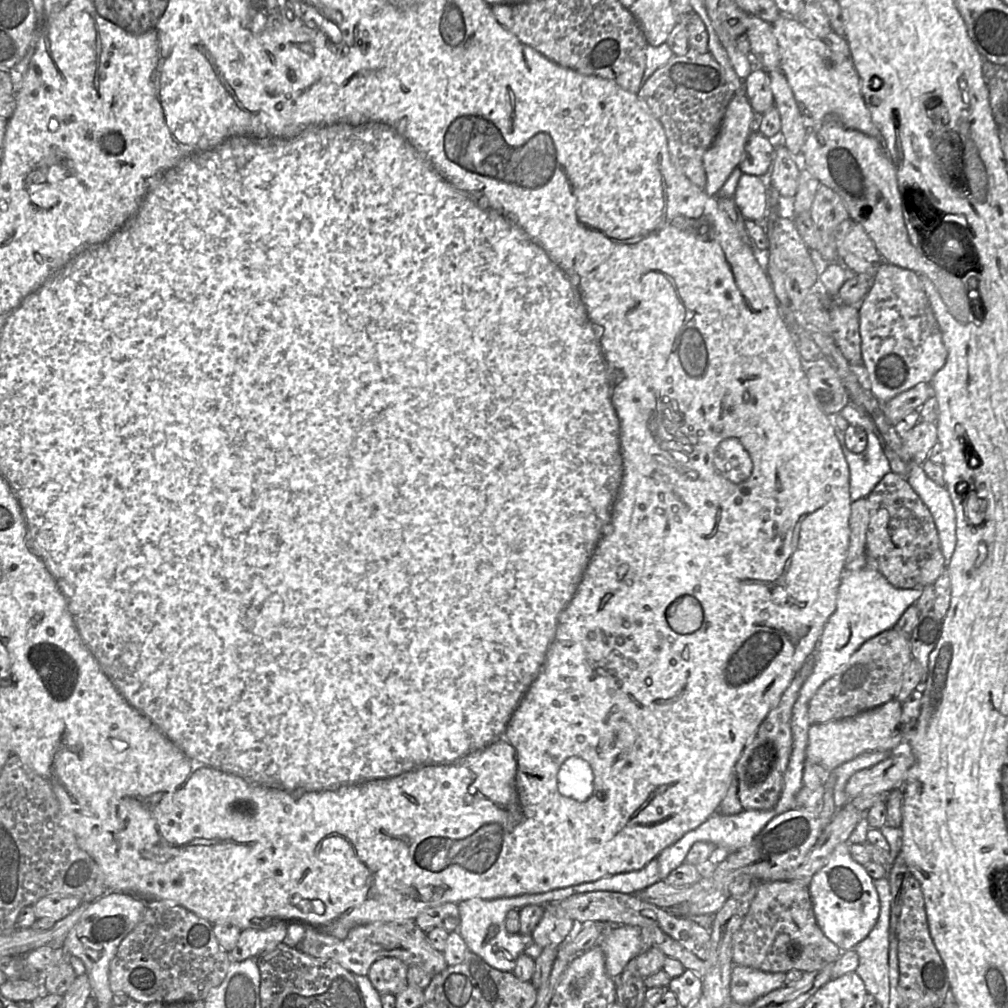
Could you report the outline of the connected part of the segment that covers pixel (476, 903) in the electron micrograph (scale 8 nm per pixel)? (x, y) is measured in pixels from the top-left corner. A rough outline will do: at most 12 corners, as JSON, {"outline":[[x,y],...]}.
{"outline":[[573,886],[537,894],[458,903],[460,933],[491,967],[512,972],[516,960],[494,950],[491,937],[511,909],[547,905]]}

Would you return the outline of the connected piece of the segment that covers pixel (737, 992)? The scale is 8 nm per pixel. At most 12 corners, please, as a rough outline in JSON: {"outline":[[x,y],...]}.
{"outline":[[733,964],[730,993],[750,1005],[785,985],[785,973]]}

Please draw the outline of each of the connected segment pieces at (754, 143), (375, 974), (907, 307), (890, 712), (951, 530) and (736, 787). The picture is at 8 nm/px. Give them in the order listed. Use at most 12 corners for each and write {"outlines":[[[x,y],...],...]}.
{"outlines":[[[755,129],[739,165],[763,177],[771,171],[776,143]],[[384,957],[367,976],[380,994],[397,995],[408,986],[409,965]],[[885,262],[859,306],[886,403],[945,365],[919,275]],[[897,698],[813,724],[805,763],[829,772],[904,747]],[[921,465],[906,479],[929,509],[948,562],[956,547],[956,516],[949,492]],[[803,663],[735,765],[721,814],[772,809],[792,753]]]}

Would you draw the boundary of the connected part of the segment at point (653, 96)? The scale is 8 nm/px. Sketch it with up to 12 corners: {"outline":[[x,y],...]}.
{"outline":[[709,51],[674,54],[637,95],[672,164],[704,190],[703,156],[735,91]]}

